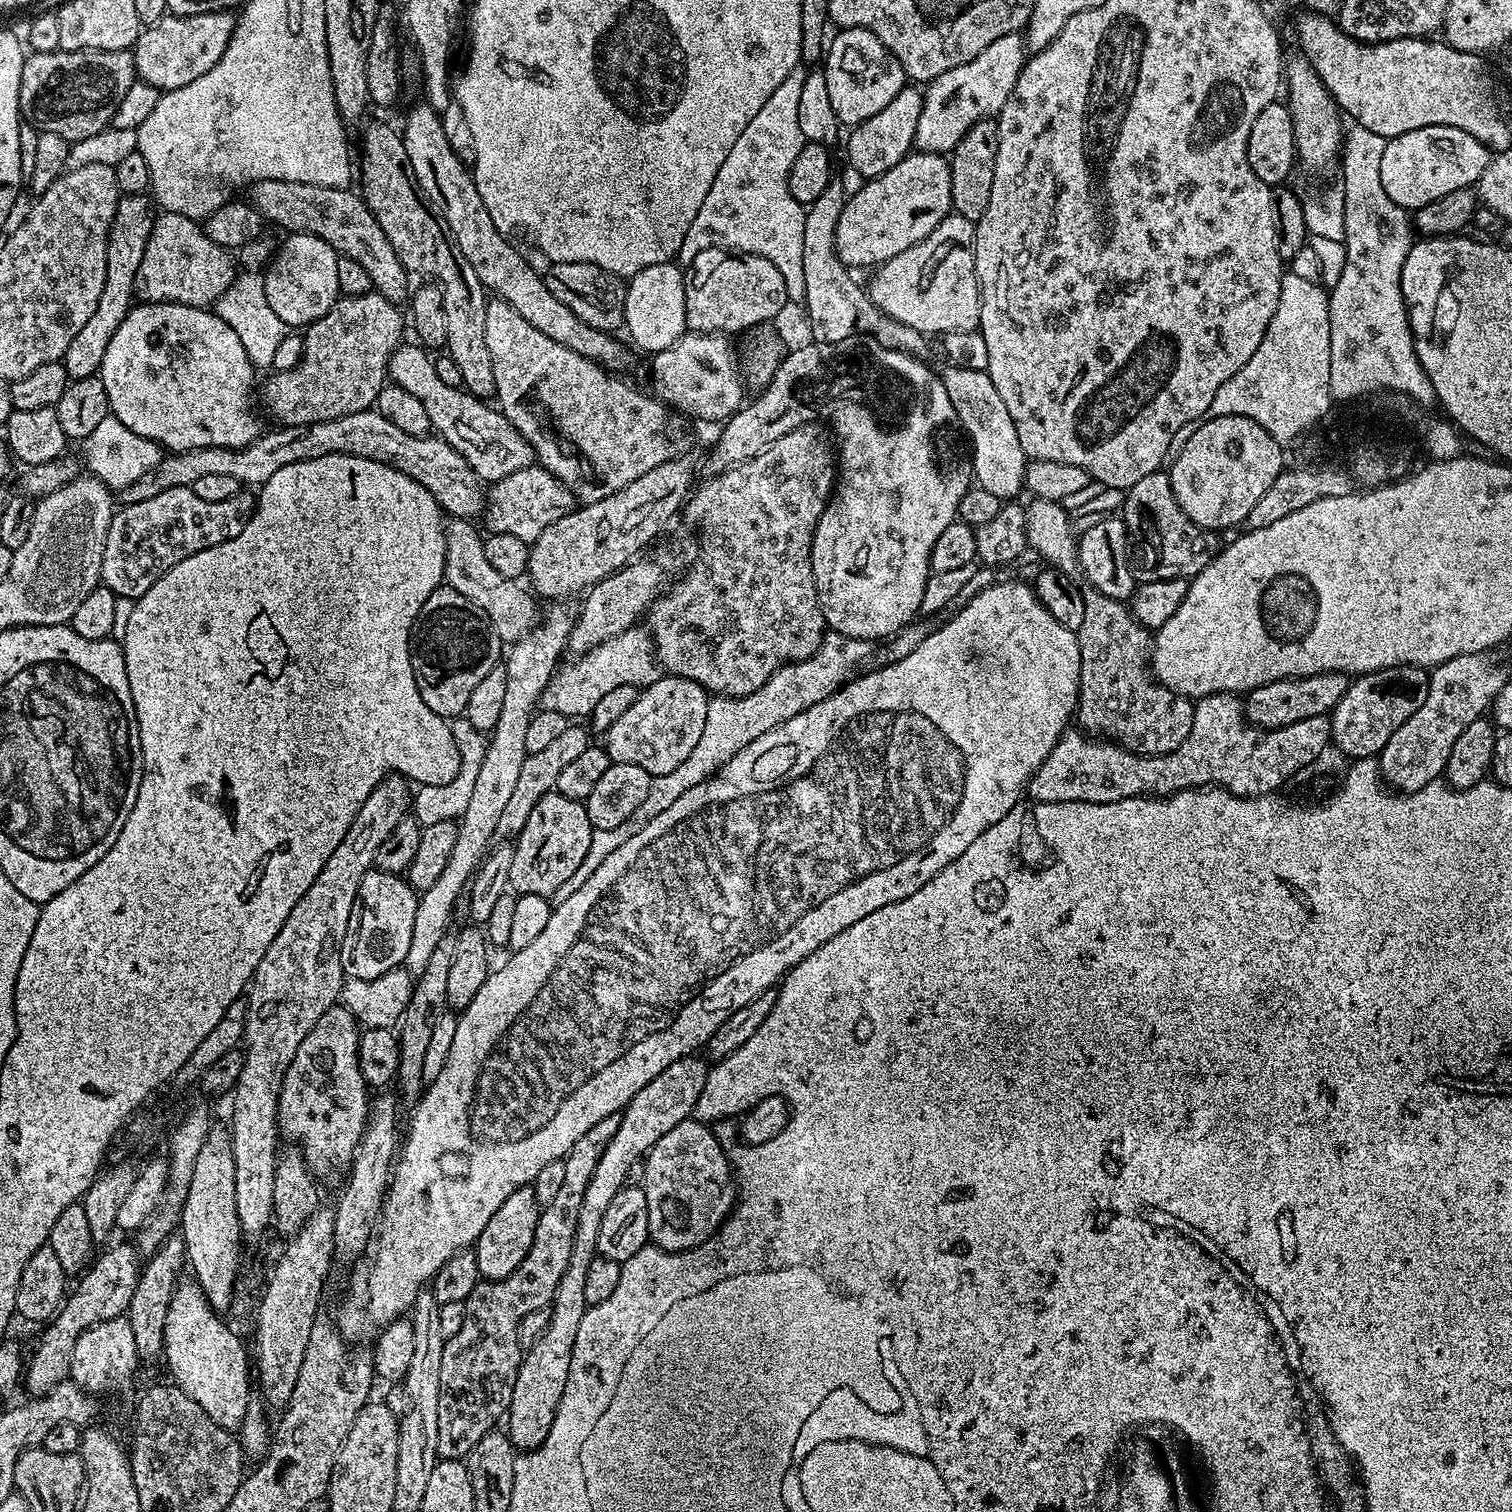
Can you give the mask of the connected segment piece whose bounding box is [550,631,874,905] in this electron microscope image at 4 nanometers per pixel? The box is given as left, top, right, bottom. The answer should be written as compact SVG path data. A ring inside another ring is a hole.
M829 631L814 655L805 660L795 660L793 664L784 664L752 694L713 695L706 710L706 727L702 730L700 740L694 745L691 754L678 767L670 770L668 776L653 776L650 794L646 794L642 806L638 806L638 810L634 810L634 814L630 814L626 822L621 822L611 830L593 831L590 850L586 850L582 866L578 866L578 870L574 870L574 875L568 881L562 882L562 886L558 886L558 890L550 898L551 903L558 905L566 902L566 898L570 898L570 894L574 894L574 890L578 890L578 886L582 886L582 882L586 882L586 878L590 878L590 874L594 874L594 870L598 870L598 866L602 866L602 862L606 862L606 858L614 854L614 850L618 850L618 846L630 842L630 838L634 838L638 830L643 830L653 818L658 818L658 814L662 814L662 810L667 810L671 804L678 802L678 798L682 798L686 790L694 790L694 786L715 776L722 765L730 762L730 758L734 758L738 750L750 746L754 738L762 738L766 730L774 730L782 722L794 718L794 714L822 702L827 696L832 696L838 689L843 688L857 673L856 667L867 656L869 659L873 652L873 641L850 638L841 632Z

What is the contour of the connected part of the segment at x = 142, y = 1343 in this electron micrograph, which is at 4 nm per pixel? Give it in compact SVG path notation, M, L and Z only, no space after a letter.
M179 1234L168 1236L157 1247L152 1256L147 1257L141 1267L138 1286L134 1286L134 1295L130 1298L127 1310L130 1331L134 1333L136 1355L141 1361L152 1360L161 1355L164 1350L164 1330L166 1328L166 1314L170 1308L172 1295L176 1292L180 1271L185 1271L186 1257L184 1255L184 1237Z

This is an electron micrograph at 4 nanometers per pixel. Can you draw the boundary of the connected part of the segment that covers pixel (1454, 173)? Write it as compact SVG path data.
M1422 126L1422 130L1410 130L1387 141L1381 166L1383 189L1398 206L1415 210L1438 198L1446 198L1446 194L1454 194L1454 190L1472 188L1492 158L1489 148L1478 142L1474 134L1466 134L1466 130L1458 130L1454 126Z

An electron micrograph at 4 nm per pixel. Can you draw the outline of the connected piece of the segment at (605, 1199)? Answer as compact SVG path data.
M696 1054L684 1056L678 1062L666 1066L666 1070L662 1070L654 1082L646 1082L646 1086L642 1086L642 1090L638 1090L638 1094L634 1094L632 1101L622 1109L618 1130L614 1138L610 1138L602 1158L598 1158L594 1178L590 1178L590 1186L586 1186L582 1210L578 1212L570 1266L566 1266L566 1274L562 1276L562 1282L558 1284L550 1305L550 1322L543 1334L533 1344L527 1345L524 1361L520 1364L518 1378L514 1382L514 1394L506 1413L506 1431L514 1447L521 1453L540 1448L542 1442L546 1442L546 1434L550 1434L550 1426L554 1426L556 1407L558 1402L562 1402L562 1390L566 1390L570 1374L574 1337L578 1335L578 1326L586 1307L586 1270L590 1270L590 1262L598 1254L596 1243L602 1214L606 1214L610 1198L614 1198L614 1194L618 1194L618 1190L624 1187L630 1166L634 1162L643 1161L658 1138L670 1134L678 1122L689 1119L695 1113L698 1097L703 1094L706 1078L710 1075L709 1065L703 1059L700 1061L700 1058Z

